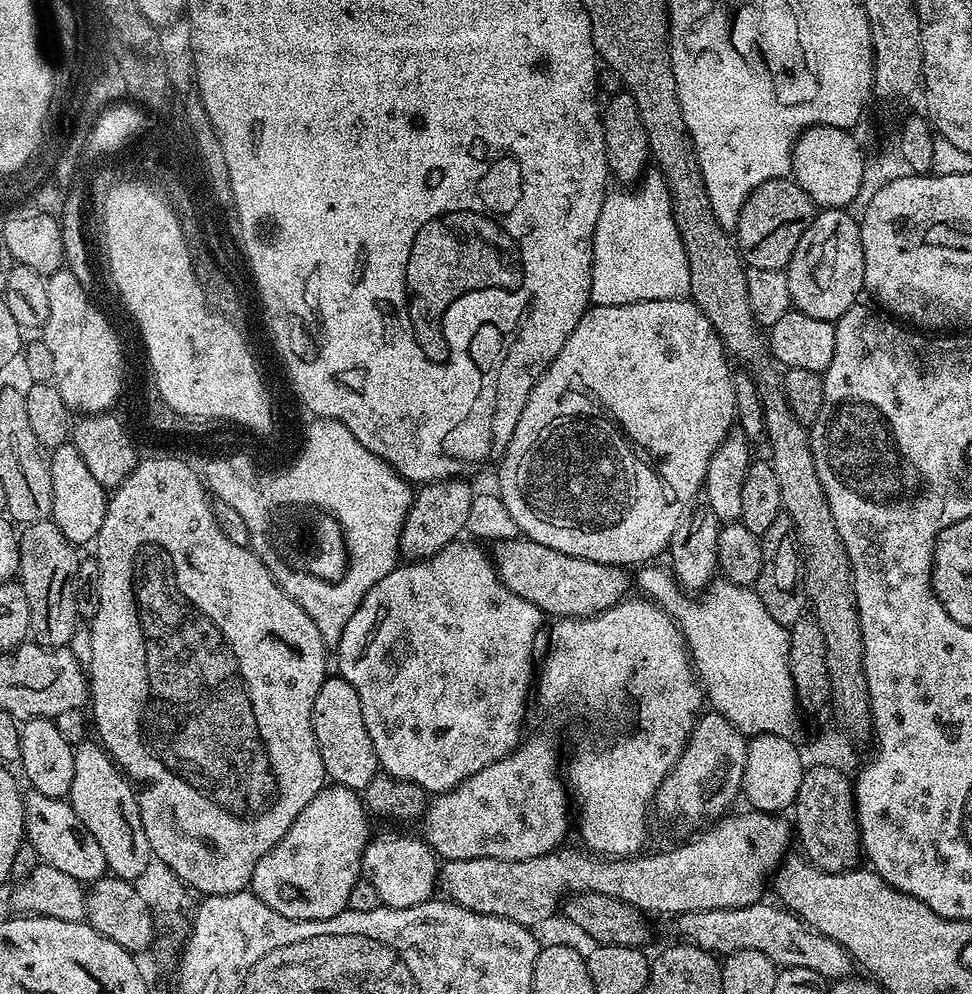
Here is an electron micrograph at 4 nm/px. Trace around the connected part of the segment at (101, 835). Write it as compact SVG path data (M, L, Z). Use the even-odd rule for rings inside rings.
M88 738L74 748L74 782L70 782L67 801L74 814L94 834L94 842L102 846L102 854L108 863L108 872L120 880L135 881L153 860L150 838L142 830L142 814L138 792L116 761L108 755L103 744Z

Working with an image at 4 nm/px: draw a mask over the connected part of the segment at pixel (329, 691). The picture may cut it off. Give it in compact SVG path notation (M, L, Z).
M343 676L325 678L322 682L318 698L314 698L312 725L314 738L318 742L318 754L322 754L325 777L333 785L341 788L363 790L366 786L370 786L370 782L378 775L376 751L370 742L370 734L366 734L366 722L362 718L362 702L358 698L358 690L354 690L354 686L350 686L350 682L346 682Z

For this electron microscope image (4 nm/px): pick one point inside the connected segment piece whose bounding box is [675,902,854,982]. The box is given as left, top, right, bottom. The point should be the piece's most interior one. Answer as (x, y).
(784, 938)

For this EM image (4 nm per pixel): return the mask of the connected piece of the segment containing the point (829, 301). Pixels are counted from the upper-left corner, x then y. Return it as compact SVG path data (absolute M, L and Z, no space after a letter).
M843 208L817 211L802 234L786 269L795 311L835 322L861 299L865 286L860 221L850 213Z

